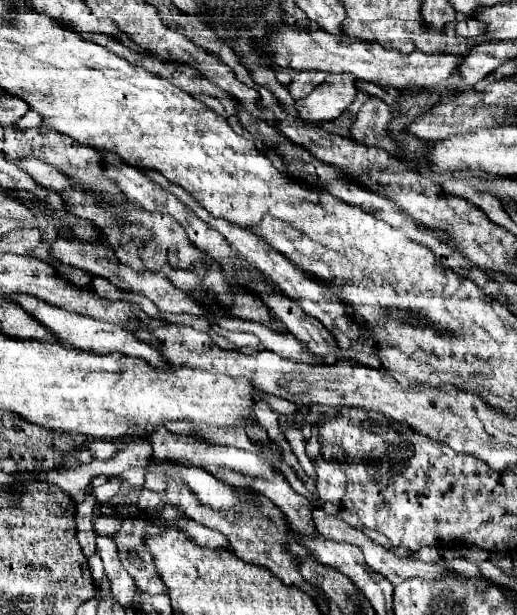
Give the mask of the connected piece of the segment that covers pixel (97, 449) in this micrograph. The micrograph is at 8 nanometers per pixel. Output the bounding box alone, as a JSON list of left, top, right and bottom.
[88,440,118,460]

